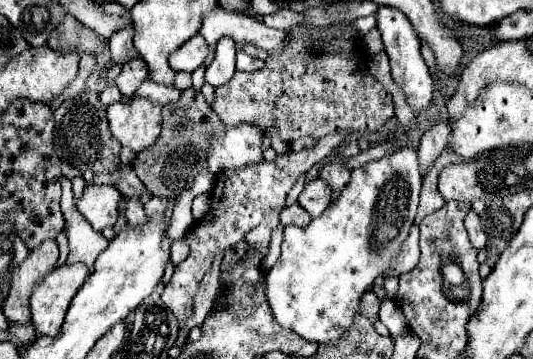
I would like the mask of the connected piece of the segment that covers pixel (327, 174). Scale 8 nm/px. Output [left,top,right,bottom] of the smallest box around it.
[320,162,350,190]

